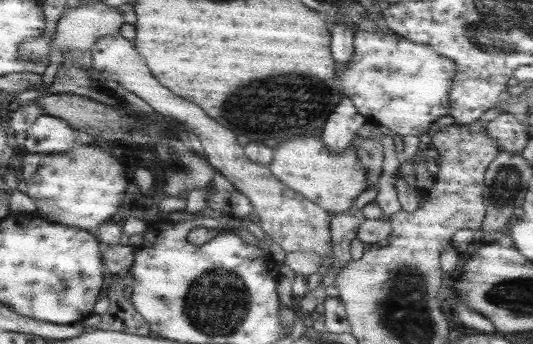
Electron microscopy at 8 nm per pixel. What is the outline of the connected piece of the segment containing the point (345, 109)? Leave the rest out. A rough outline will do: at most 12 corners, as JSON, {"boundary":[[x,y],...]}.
{"boundary":[[344,93],[318,135],[332,155],[366,122]]}

